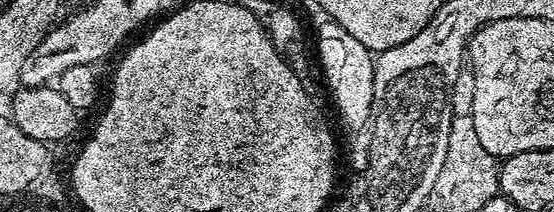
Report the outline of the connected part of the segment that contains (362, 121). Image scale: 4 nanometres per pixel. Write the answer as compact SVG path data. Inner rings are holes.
M328 18L322 21L317 28L317 56L321 59L319 68L323 73L324 83L333 87L333 104L337 107L342 122L349 128L364 129L369 122L375 94L374 53L365 48L363 42L351 38L351 34L347 34L347 30L343 30L343 26L335 21Z

